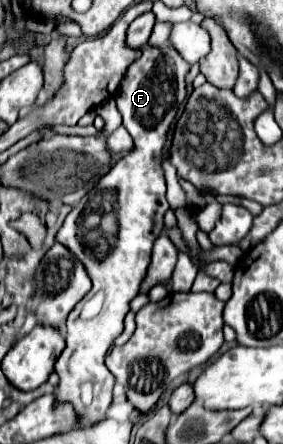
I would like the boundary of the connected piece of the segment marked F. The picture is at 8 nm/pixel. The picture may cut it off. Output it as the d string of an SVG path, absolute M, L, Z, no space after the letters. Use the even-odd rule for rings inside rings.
M147 45L141 49L141 55L129 65L119 85L119 93L115 95L117 109L123 115L123 127L133 137L135 149L121 157L99 179L99 185L95 185L95 189L91 189L91 193L73 207L57 233L57 241L67 245L73 257L83 261L83 267L93 283L93 289L67 317L67 347L55 363L55 371L59 375L57 399L73 403L85 425L105 419L105 411L111 405L115 377L105 367L103 359L113 345L113 339L123 331L123 317L129 311L129 301L139 291L139 283L143 281L151 259L151 247L161 235L163 215L169 209L161 163L167 133L177 115L185 109L189 97L185 83L187 73L189 63L183 61L171 45ZM97 291L105 291L101 311L95 317L81 317L83 307Z

